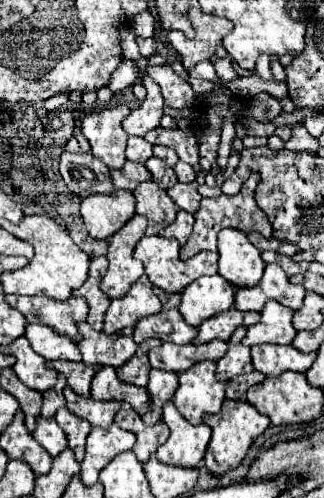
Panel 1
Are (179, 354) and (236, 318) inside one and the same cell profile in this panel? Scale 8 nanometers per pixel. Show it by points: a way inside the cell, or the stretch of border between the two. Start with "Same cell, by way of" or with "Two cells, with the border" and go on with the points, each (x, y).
Two cells, with the border (193, 342), (195, 345), (202, 345), (203, 343), (208, 343), (209, 341), (217, 339), (227, 342)

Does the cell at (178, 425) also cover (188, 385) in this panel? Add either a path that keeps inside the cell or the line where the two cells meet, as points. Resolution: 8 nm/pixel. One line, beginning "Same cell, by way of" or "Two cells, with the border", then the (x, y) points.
Two cells, with the border (172, 400), (179, 413), (189, 423), (197, 426), (203, 422)

